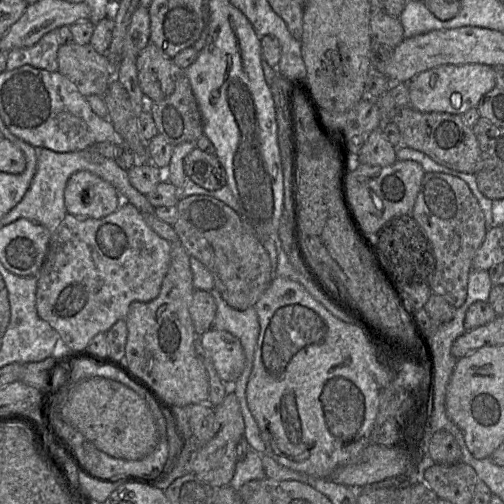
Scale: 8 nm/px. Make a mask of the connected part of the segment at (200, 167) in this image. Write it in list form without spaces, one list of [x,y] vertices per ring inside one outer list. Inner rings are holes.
[[[195,147],[184,159],[186,179],[207,190],[218,190],[226,183],[223,166],[215,154]]]

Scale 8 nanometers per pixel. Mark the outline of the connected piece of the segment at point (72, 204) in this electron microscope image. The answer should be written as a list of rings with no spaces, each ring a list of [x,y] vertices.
[[[78,171],[67,181],[64,202],[68,214],[100,219],[115,212],[123,200],[109,182],[89,171]]]

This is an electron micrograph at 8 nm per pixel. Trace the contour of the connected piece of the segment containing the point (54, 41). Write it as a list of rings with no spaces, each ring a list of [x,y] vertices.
[[[58,30],[46,33],[36,44],[28,48],[13,49],[9,52],[6,70],[11,71],[24,65],[55,72],[58,70],[57,54],[61,45]]]

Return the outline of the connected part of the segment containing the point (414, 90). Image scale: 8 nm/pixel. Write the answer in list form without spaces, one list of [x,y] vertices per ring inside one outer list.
[[[444,64],[423,71],[408,82],[409,103],[421,112],[435,111],[462,115],[471,108],[477,108],[481,98],[495,86],[495,71],[490,65]]]

